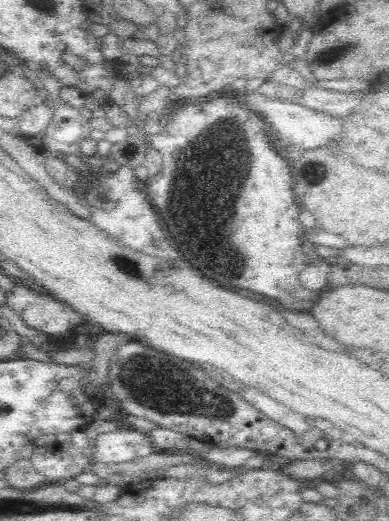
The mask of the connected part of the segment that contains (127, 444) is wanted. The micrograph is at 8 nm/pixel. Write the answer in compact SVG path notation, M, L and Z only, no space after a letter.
M134 428L126 430L118 429L116 432L99 434L95 446L99 449L99 451L95 453L95 461L103 461L105 463L131 462L141 459L142 457L147 457L151 455L151 453L157 451L148 434L144 434Z

